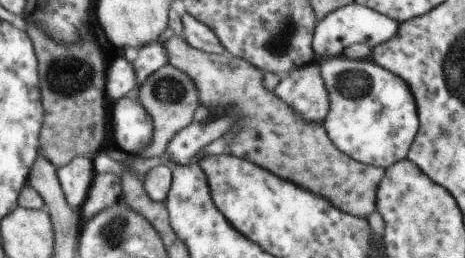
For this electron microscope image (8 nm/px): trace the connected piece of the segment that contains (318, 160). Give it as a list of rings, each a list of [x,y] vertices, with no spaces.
[[[173,33],[172,36],[159,44],[162,44],[162,47],[166,50],[167,63],[187,73],[187,76],[190,76],[191,80],[194,81],[199,91],[199,100],[202,101],[207,112],[211,111],[214,118],[225,113],[238,116],[238,120],[232,128],[239,128],[239,130],[228,145],[231,155],[252,162],[254,165],[276,174],[283,180],[301,185],[304,189],[325,197],[341,212],[365,219],[371,211],[376,210],[376,192],[378,184],[385,174],[385,169],[361,164],[359,161],[348,157],[346,153],[342,153],[327,136],[322,122],[306,121],[297,111],[279,100],[274,93],[267,92],[263,88],[261,71],[247,61],[234,57],[227,52],[216,55],[191,48],[182,34]]]

